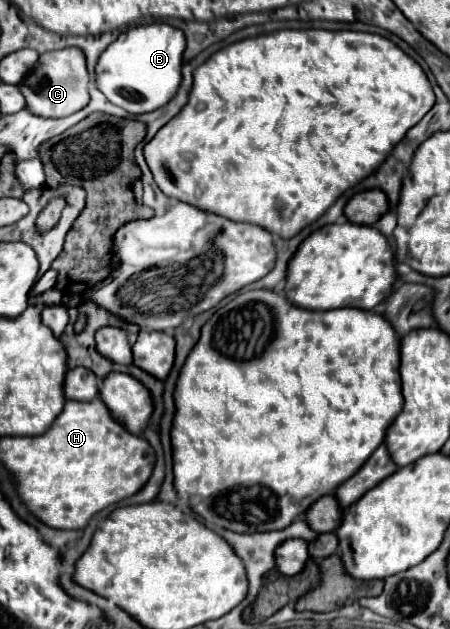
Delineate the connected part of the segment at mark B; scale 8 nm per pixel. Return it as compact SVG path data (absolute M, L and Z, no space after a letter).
M169 24L135 26L119 34L109 48L99 56L95 74L97 88L109 102L127 110L129 114L151 112L167 104L181 84L181 56L185 50L185 36Z

